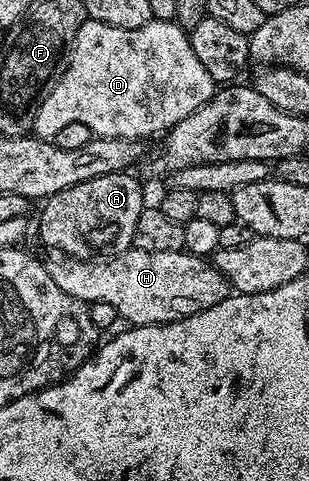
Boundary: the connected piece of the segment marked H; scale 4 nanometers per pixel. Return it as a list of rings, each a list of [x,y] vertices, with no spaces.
[[[129,249],[130,251],[126,251],[123,253],[123,255],[114,255],[111,257],[111,259],[106,259],[103,261],[103,263],[90,263],[94,261],[87,261],[85,258],[82,257],[54,257],[58,259],[49,260],[49,262],[46,263],[46,268],[48,269],[48,273],[52,277],[52,281],[56,281],[56,285],[60,285],[60,289],[64,289],[64,293],[68,293],[73,299],[81,299],[83,303],[89,305],[91,303],[107,303],[108,305],[112,305],[114,308],[117,309],[119,316],[123,320],[127,319],[127,324],[130,325],[145,325],[147,323],[168,323],[171,319],[180,319],[183,315],[195,315],[196,313],[200,313],[204,309],[208,309],[212,305],[216,305],[220,302],[221,299],[225,299],[228,294],[228,284],[226,282],[226,278],[222,275],[221,271],[218,270],[217,266],[211,265],[210,267],[208,264],[206,264],[207,260],[205,258],[199,257],[196,254],[193,253],[183,253],[182,251],[172,251],[170,253],[148,253],[147,251],[139,251],[137,249]]]

